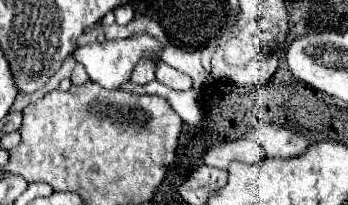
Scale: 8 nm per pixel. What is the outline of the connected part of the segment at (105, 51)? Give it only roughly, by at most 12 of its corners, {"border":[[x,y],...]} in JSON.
{"border":[[137,34],[79,46],[75,60],[89,78],[117,90],[145,54],[163,46]]}

